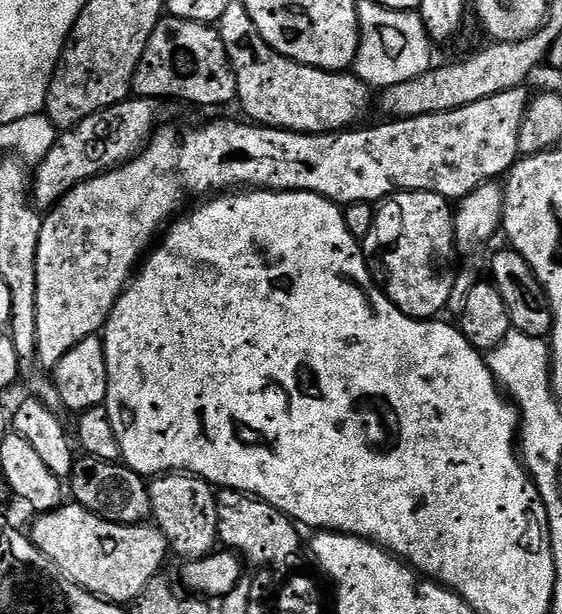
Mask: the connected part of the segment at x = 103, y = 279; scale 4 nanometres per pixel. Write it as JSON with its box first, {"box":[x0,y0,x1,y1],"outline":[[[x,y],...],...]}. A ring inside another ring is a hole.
{"box":[36,86,530,370],"outline":[[[521,86],[514,90],[506,90],[502,94],[494,94],[490,98],[482,98],[482,102],[474,102],[470,106],[462,106],[458,110],[450,110],[449,112],[435,112],[434,114],[426,114],[425,116],[415,116],[414,118],[406,118],[405,120],[389,119],[388,124],[376,124],[373,128],[364,128],[365,126],[356,126],[351,130],[341,130],[338,132],[326,132],[323,134],[309,134],[306,132],[287,132],[285,128],[269,128],[261,126],[255,122],[243,122],[239,124],[236,120],[216,120],[213,124],[208,124],[205,128],[170,128],[167,124],[157,127],[153,132],[151,138],[148,139],[147,144],[137,152],[131,160],[125,160],[122,164],[115,168],[108,169],[107,172],[102,172],[98,176],[92,176],[89,180],[83,180],[78,186],[74,186],[74,190],[70,190],[61,200],[57,200],[54,207],[42,219],[42,230],[38,234],[38,338],[36,339],[36,363],[41,369],[55,370],[58,362],[62,362],[62,358],[66,358],[66,354],[70,354],[70,350],[74,350],[74,346],[78,346],[78,342],[82,342],[86,338],[103,333],[104,325],[108,323],[110,314],[116,305],[116,299],[124,293],[125,288],[128,287],[130,281],[134,276],[134,269],[145,259],[146,253],[153,247],[154,241],[165,231],[166,225],[181,211],[180,207],[183,206],[187,200],[192,200],[195,196],[207,197],[209,194],[220,194],[225,190],[271,190],[273,192],[317,192],[319,196],[325,196],[327,200],[332,200],[335,204],[347,206],[356,203],[372,204],[373,202],[383,201],[385,198],[392,195],[394,192],[433,192],[439,196],[445,196],[449,202],[459,202],[464,199],[464,196],[471,194],[475,188],[481,187],[483,184],[495,181],[497,178],[503,177],[505,174],[511,172],[513,164],[516,163],[520,156],[518,150],[518,134],[522,130],[522,118],[528,109],[528,101],[530,99],[530,92],[527,87]]]}

